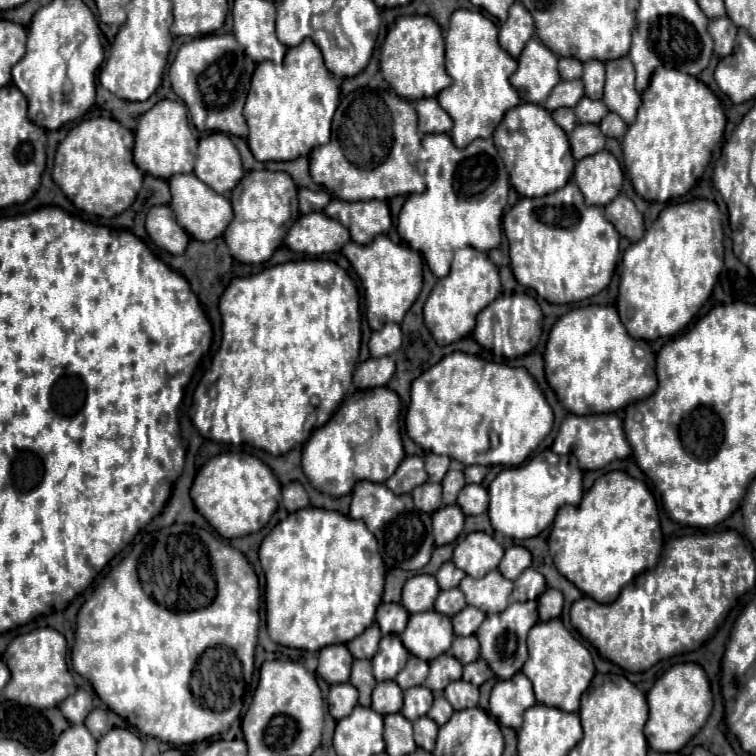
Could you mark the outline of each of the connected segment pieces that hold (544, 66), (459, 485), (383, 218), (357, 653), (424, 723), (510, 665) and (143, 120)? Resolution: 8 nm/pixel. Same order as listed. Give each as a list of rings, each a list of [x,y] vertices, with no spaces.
[[[532,38],[518,58],[518,70],[510,76],[510,84],[524,102],[542,104],[560,82],[556,66],[558,56],[538,38]]]
[[[448,470],[448,474],[442,480],[442,502],[444,504],[456,504],[458,492],[464,488],[464,472],[462,470]]]
[[[334,198],[328,208],[324,208],[324,214],[344,224],[350,230],[352,240],[358,244],[368,244],[374,236],[386,234],[392,224],[388,204],[382,200],[346,202]]]
[[[372,624],[368,630],[364,630],[360,636],[350,640],[346,646],[348,646],[348,650],[352,652],[354,658],[372,658],[378,650],[380,638],[382,638],[380,628],[376,624]]]
[[[428,716],[418,718],[414,722],[414,738],[416,738],[416,746],[432,752],[434,744],[436,744],[436,734],[438,734],[438,726],[436,722],[432,722]]]
[[[510,602],[510,606],[504,612],[488,614],[482,626],[476,632],[476,638],[480,640],[480,656],[488,662],[488,666],[494,670],[494,674],[500,680],[512,678],[512,674],[520,672],[522,664],[528,658],[526,650],[526,634],[528,630],[538,622],[538,610],[536,602]]]
[[[160,100],[154,108],[150,108],[146,114],[140,116],[138,128],[134,132],[136,144],[134,144],[134,162],[136,166],[152,176],[158,178],[170,178],[172,174],[188,174],[194,168],[194,134],[188,126],[186,108],[180,102],[172,100]]]

